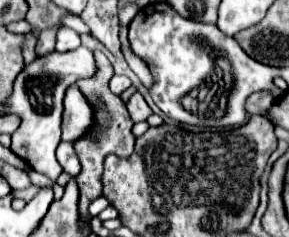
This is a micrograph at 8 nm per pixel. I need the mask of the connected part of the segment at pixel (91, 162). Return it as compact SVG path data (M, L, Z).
M92 51L94 59L96 59L96 73L90 79L80 79L76 81L76 87L84 93L86 101L90 103L92 111L94 111L94 123L92 127L74 143L76 155L82 163L82 171L76 175L76 183L80 189L80 213L84 213L84 217L90 219L88 215L88 205L90 201L94 201L96 197L102 195L102 161L108 153L116 153L118 157L130 157L134 153L134 135L132 135L132 119L128 115L126 105L122 103L122 99L118 95L114 95L108 87L108 81L112 79L114 71L110 61L106 59L106 55L102 51Z

